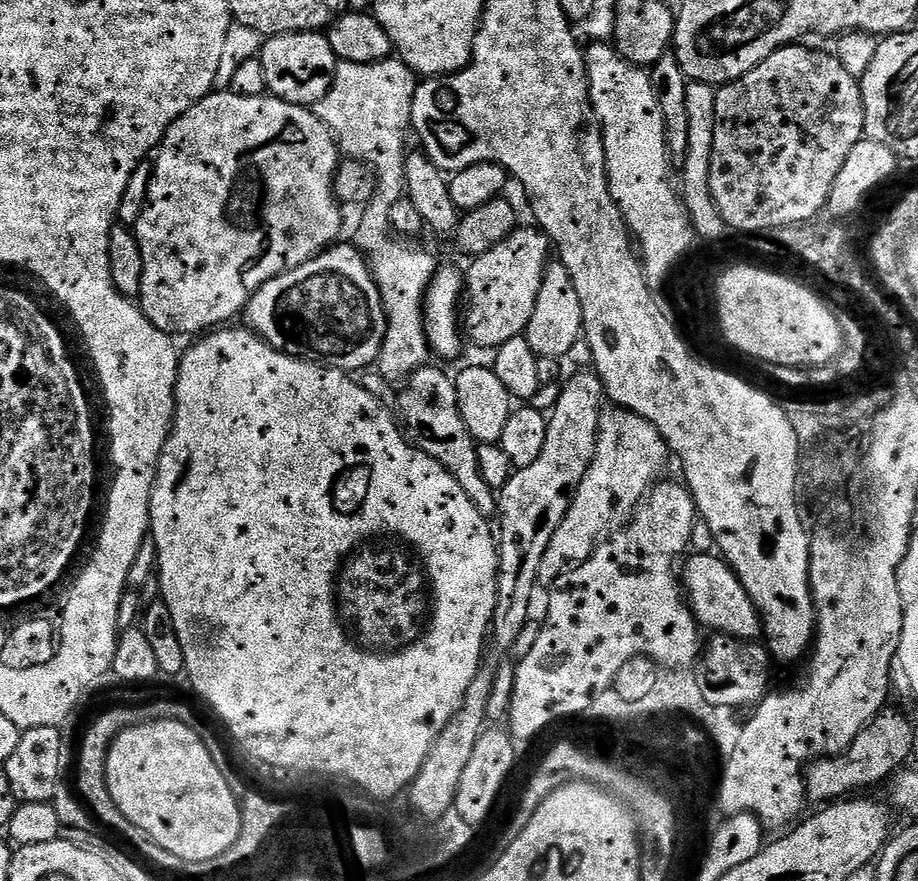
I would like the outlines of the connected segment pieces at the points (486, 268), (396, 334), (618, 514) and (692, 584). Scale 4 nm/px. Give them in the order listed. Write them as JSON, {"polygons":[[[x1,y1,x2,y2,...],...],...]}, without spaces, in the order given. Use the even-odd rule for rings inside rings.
{"polygons":[[[517,227,486,254,475,257,466,268,466,299,462,304,462,332,480,348,495,350,510,338,527,333,528,323,548,270,550,241,539,227]],[[389,58,387,60,376,60,372,64,359,64,358,62,340,62,336,65,336,73,334,74,334,82,330,86,330,90,326,94,326,98,322,98,314,106,316,116,321,120,324,125,330,130,330,134,336,139,336,147,340,149,341,153,345,157,353,160,361,160,363,164,368,165,372,169,372,174,376,178,376,189,372,195,371,200,367,204,363,205,362,211,364,212,360,216,360,225,356,228,356,240,354,239,355,247,359,248,364,254,365,260,368,262,369,268,372,270,372,276,376,279,376,285,380,291,380,297,384,303,384,313,388,319,388,325,386,326,386,338,382,342,382,350,380,351,380,358,378,361,378,371,382,373,387,380,393,382,403,382,412,375,413,372,419,370,419,368,425,367,429,363,428,356,430,357,430,349,428,346,428,335,424,329,424,295,428,293,428,287,430,282,434,278,436,269,438,267,438,261,431,256,428,252,423,252,420,248,411,248,411,243,405,242,403,239,397,238,390,226,390,206,394,206,394,202,405,199,406,189,404,186,404,179,408,173,408,158,410,155,410,147,408,148,408,136,410,140,410,129,412,126,412,107,414,106,414,94,416,93,416,85,418,83,418,77,415,72,406,67,399,58]],[[605,407,600,414,596,449,594,458,586,470,586,478,582,478,582,486,578,486,578,490,570,502,570,510,566,510,566,518,562,518,562,526,558,526,558,530,554,530,554,538,550,538,550,546,546,546,546,554,542,554,540,584,550,586,561,574,568,571,570,566,588,560,598,541,609,529,631,520,632,514,641,500,648,495,649,488,661,479,660,471,663,470,667,460,670,460,668,443,664,441,662,434,658,434,654,425,646,422,646,418,634,414,628,408]],[[706,552,689,555,682,564,682,587,688,607,695,614,696,623,700,625,701,629,713,628,711,630,713,633,731,636,734,640,745,642,755,641,761,635,762,617,760,611,750,598,750,594,746,592,746,586,728,565,727,559]]]}

